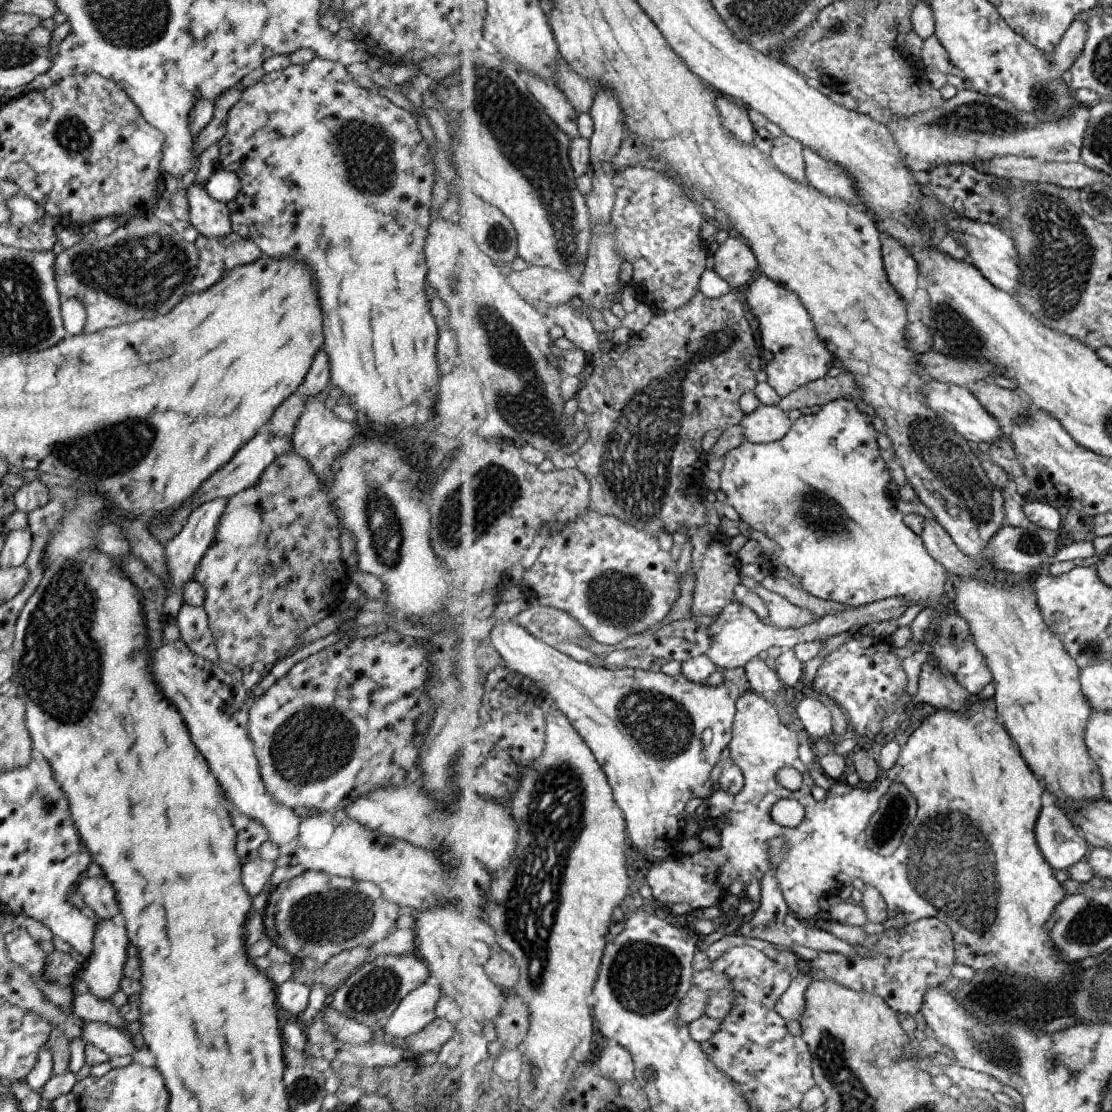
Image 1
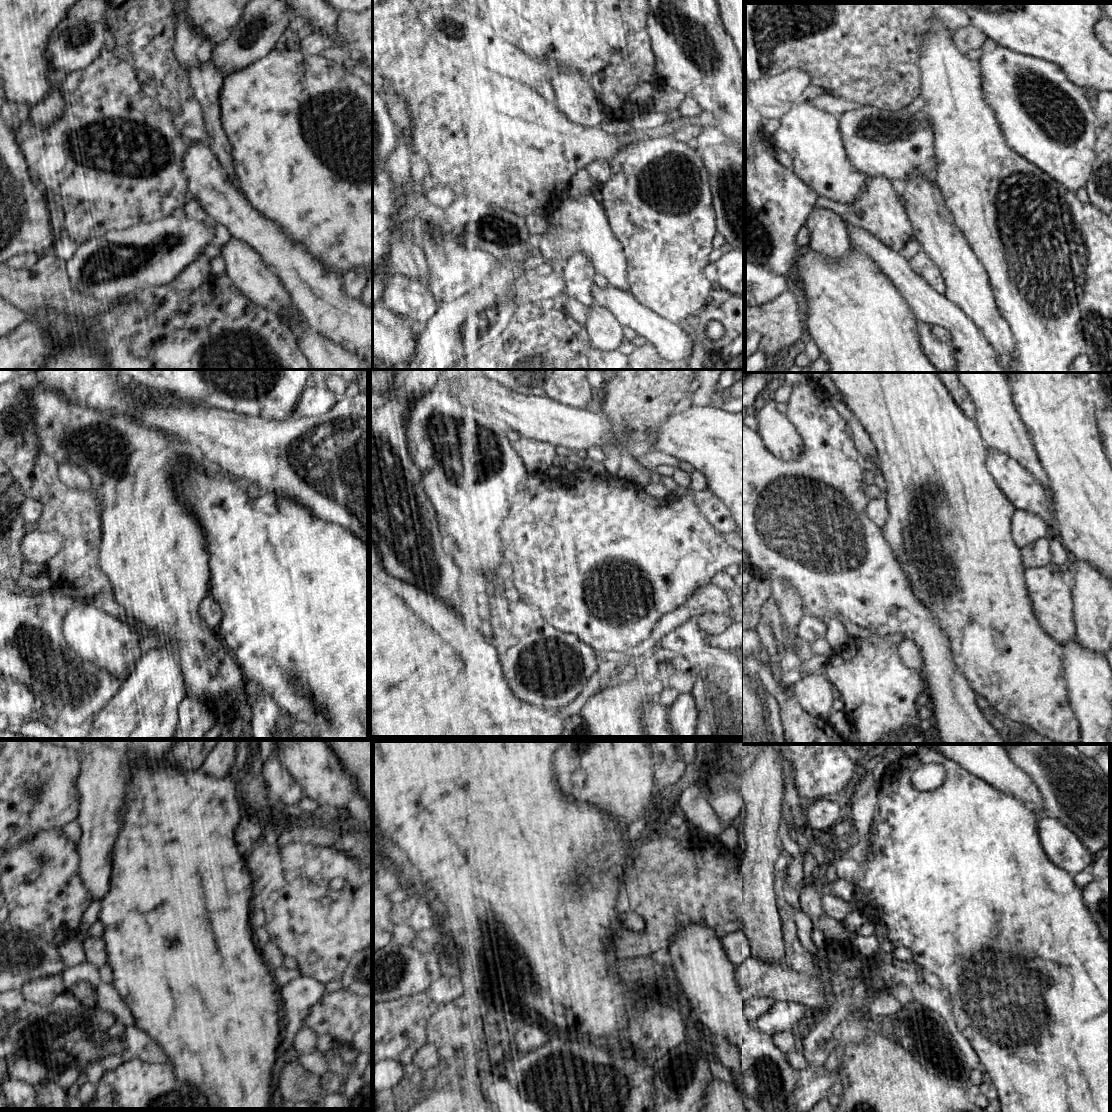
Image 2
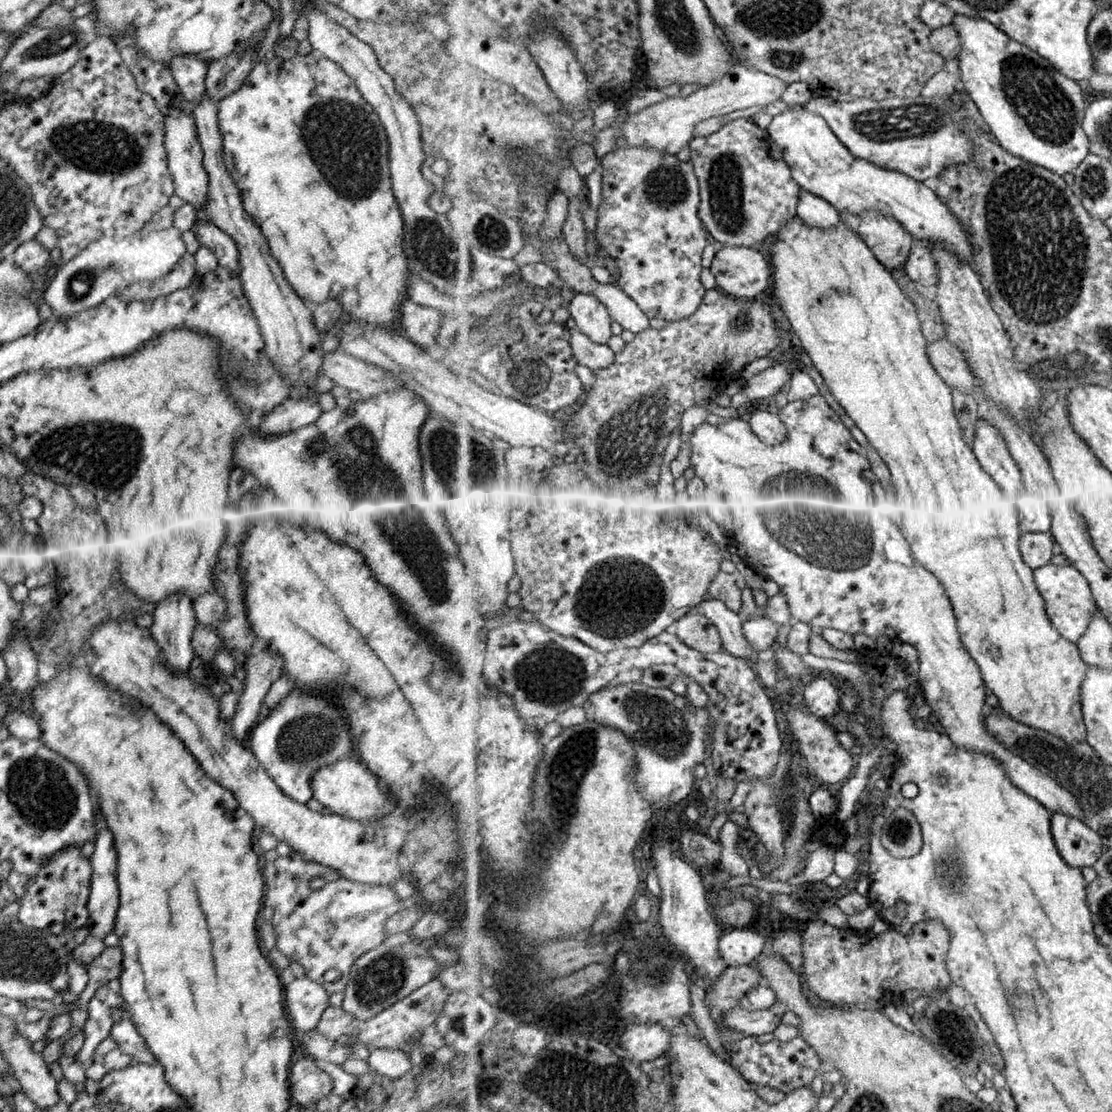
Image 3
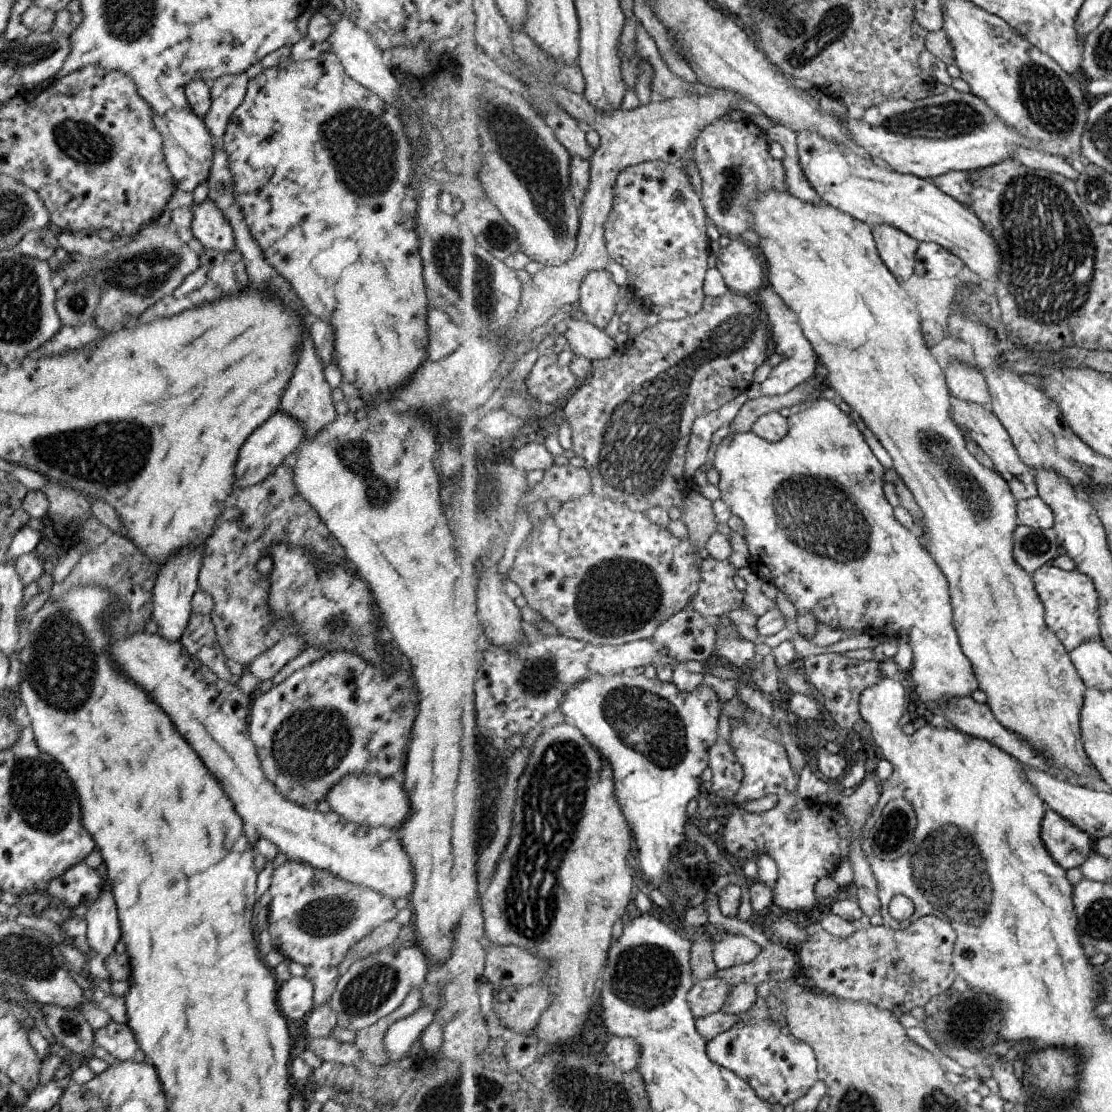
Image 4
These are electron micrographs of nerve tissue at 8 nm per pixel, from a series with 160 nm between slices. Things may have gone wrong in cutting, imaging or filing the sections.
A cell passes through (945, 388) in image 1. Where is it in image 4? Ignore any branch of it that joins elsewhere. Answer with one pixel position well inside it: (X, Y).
(983, 426)

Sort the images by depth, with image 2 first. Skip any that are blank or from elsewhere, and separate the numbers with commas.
2, 3, 4, 1

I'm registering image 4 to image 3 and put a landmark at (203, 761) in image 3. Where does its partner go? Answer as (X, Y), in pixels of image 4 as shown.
(199, 761)

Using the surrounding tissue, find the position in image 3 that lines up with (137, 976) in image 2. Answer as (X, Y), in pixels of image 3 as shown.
(142, 981)

